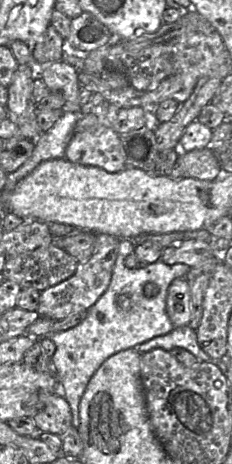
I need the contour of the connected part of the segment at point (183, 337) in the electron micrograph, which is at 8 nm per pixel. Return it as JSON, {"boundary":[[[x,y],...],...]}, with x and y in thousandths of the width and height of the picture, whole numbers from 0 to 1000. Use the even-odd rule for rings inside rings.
{"boundary":[[[815,703],[754,705],[733,718],[668,726],[591,746],[608,763],[659,752],[703,752],[733,759],[746,750],[793,750],[862,778],[909,780],[914,772],[888,763],[849,735],[845,711]]]}

